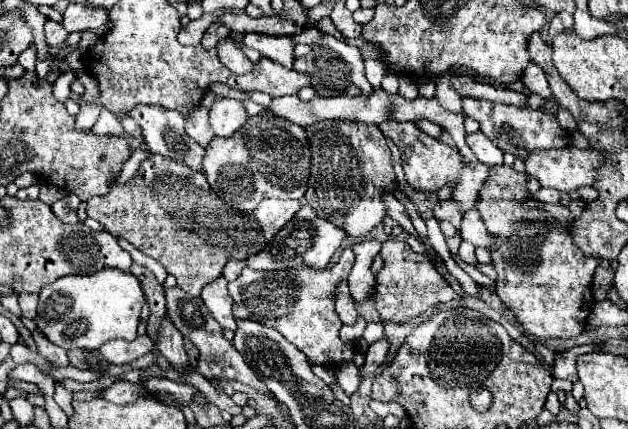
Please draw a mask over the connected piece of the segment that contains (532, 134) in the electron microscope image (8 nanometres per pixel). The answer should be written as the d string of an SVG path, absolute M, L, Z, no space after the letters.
M463 98L463 110L469 118L477 120L481 124L481 132L501 150L515 154L517 158L523 158L531 150L543 150L543 148L565 148L571 144L571 136L557 124L557 118L543 114L541 110L531 108L517 108L513 104L499 104L479 98Z

